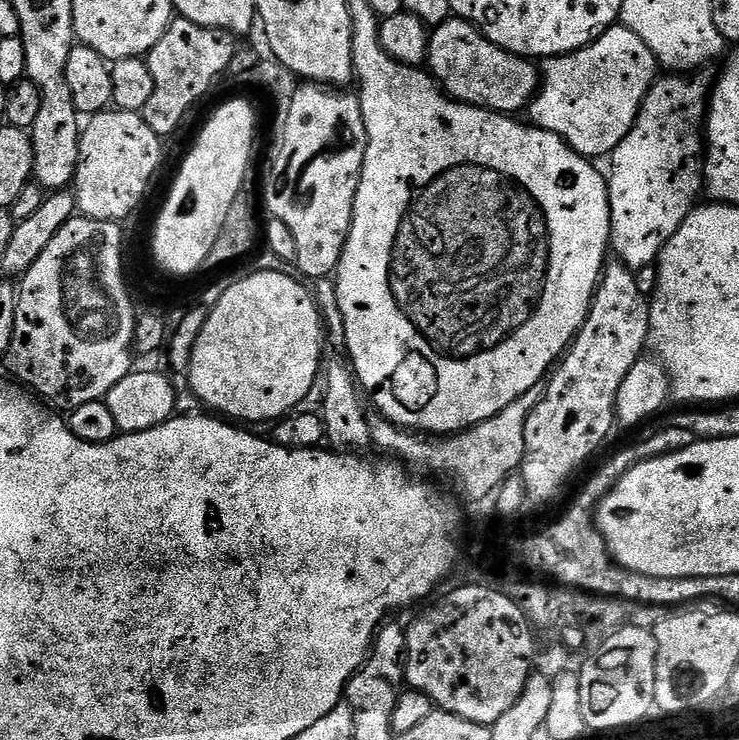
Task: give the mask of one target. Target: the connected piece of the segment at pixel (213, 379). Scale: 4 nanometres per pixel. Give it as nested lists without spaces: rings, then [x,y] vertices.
[[[256,270],[253,276],[233,282],[230,290],[222,294],[222,302],[212,307],[202,334],[198,334],[186,379],[192,383],[193,394],[208,407],[205,409],[221,417],[236,422],[276,422],[287,417],[291,408],[299,409],[302,398],[310,394],[310,386],[321,375],[320,342],[322,346],[321,315],[313,293],[284,273]]]

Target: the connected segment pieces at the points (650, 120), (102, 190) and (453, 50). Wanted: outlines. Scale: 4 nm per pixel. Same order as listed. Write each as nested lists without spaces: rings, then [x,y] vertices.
[[[668,74],[663,78],[657,79],[656,83],[646,94],[643,106],[640,107],[638,118],[634,122],[634,126],[630,130],[630,134],[626,134],[626,138],[622,143],[613,150],[610,163],[612,163],[612,173],[607,173],[606,179],[608,182],[608,197],[610,198],[610,210],[612,211],[612,238],[610,241],[611,251],[616,252],[615,259],[619,263],[626,265],[627,268],[633,270],[641,270],[640,268],[651,269],[653,265],[660,259],[660,251],[666,246],[666,242],[670,242],[670,238],[674,238],[674,234],[678,230],[678,226],[682,226],[682,222],[686,222],[686,218],[692,212],[692,209],[697,207],[698,201],[702,196],[702,189],[705,187],[703,167],[688,168],[688,160],[699,161],[702,153],[706,148],[706,105],[710,100],[710,84],[700,77],[700,74]]]
[[[113,107],[89,115],[80,134],[74,195],[76,211],[92,220],[124,222],[139,206],[160,168],[162,137],[146,126],[143,115]]]
[[[450,18],[430,32],[427,67],[436,83],[462,104],[489,108],[491,112],[523,113],[538,87],[538,68],[532,64],[531,59],[515,56],[487,40],[468,20]]]

